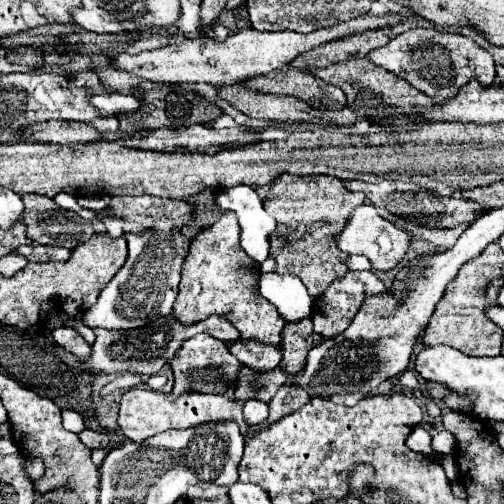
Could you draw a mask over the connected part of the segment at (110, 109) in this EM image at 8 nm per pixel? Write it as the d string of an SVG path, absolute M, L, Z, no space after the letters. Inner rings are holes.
M110 92L110 94L98 94L92 96L90 100L98 110L100 116L108 116L108 114L120 114L120 112L134 112L140 108L138 100L130 94L118 94L118 92Z

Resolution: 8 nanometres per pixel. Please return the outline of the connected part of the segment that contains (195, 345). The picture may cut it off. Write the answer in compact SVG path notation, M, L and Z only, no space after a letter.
M196 334L194 338L188 338L182 348L176 352L176 356L170 360L172 372L174 372L174 388L172 398L178 398L188 392L200 392L200 394L226 394L226 390L234 388L238 382L238 374L242 364L238 358L234 358L228 352L226 342L216 340L208 334Z

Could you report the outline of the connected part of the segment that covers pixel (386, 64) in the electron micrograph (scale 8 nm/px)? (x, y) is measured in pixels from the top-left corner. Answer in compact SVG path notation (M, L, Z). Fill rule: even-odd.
M410 28L390 40L386 46L372 50L368 58L374 64L404 78L416 90L438 100L452 98L458 88L472 78L478 78L482 86L490 86L496 76L492 54L482 50L472 38L456 32L438 32L434 28Z

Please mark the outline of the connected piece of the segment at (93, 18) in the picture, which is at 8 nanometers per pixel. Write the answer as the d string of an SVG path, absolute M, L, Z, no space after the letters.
M74 8L70 12L74 24L92 32L124 32L122 24L116 22L104 8Z

